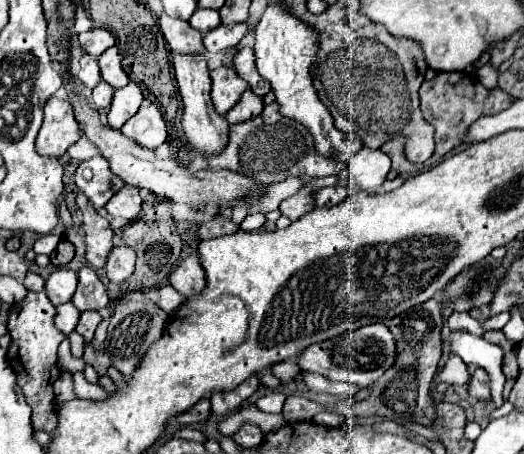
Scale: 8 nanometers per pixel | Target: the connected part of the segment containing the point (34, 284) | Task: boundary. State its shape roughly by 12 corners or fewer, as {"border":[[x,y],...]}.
{"border":[[28,272],[24,286],[32,292],[42,292],[46,280],[36,272]]}

